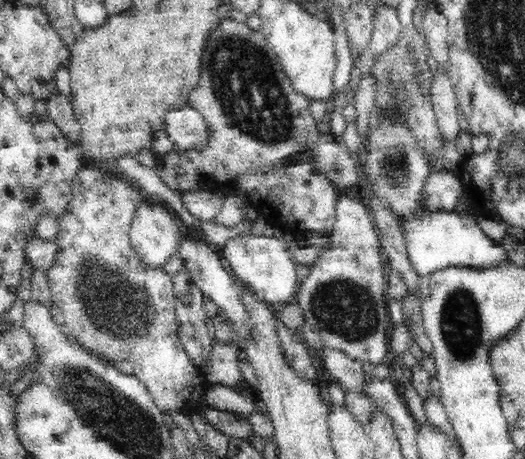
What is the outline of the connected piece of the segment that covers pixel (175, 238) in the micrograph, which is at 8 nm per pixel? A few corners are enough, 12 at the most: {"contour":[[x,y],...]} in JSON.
{"contour":[[160,201],[137,207],[129,239],[141,263],[164,271],[182,237]]}

